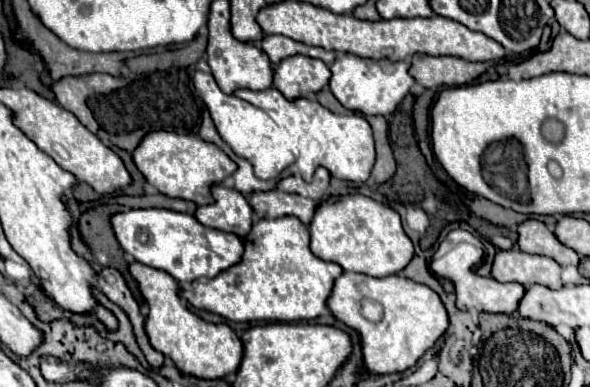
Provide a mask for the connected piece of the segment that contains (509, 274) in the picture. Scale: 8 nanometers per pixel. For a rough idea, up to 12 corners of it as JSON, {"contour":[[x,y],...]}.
{"contour":[[501,250],[493,278],[561,288],[553,258]]}

